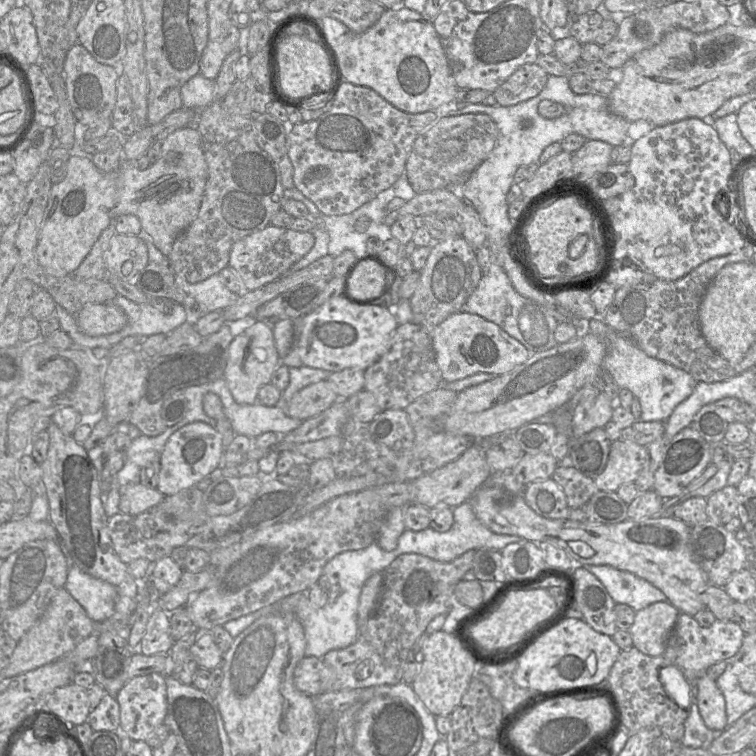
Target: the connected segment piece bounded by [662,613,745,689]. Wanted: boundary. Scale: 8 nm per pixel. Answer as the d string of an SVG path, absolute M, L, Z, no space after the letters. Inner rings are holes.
M680 613L667 640L666 649L662 656L669 659L671 665L677 666L682 671L683 675L692 684L692 688L694 689L696 679L706 672L710 666L720 661L731 659L736 655L742 645L744 636L745 633L742 631L739 625L732 620L723 621L716 619L711 626L702 627L696 621L694 616L686 613Z

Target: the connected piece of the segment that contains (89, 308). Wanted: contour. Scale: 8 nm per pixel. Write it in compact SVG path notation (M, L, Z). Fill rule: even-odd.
M112 303L86 304L74 316L80 330L91 337L118 332L128 322L125 311Z

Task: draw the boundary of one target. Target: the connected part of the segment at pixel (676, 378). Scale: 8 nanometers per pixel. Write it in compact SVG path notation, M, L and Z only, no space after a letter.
M597 316L588 322L581 322L581 332L590 332L603 341L606 346L603 369L609 372L620 388L630 390L639 399L642 422L665 422L676 406L692 394L697 382L690 374L648 356L627 335L617 332L601 317Z

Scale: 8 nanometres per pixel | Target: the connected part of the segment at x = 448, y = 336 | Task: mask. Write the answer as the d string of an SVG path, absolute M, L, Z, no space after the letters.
M460 311L449 316L432 332L431 338L436 354L436 362L441 371L444 383L461 380L476 373L502 375L523 364L530 357L529 350L517 339L510 336L497 324L472 313Z

